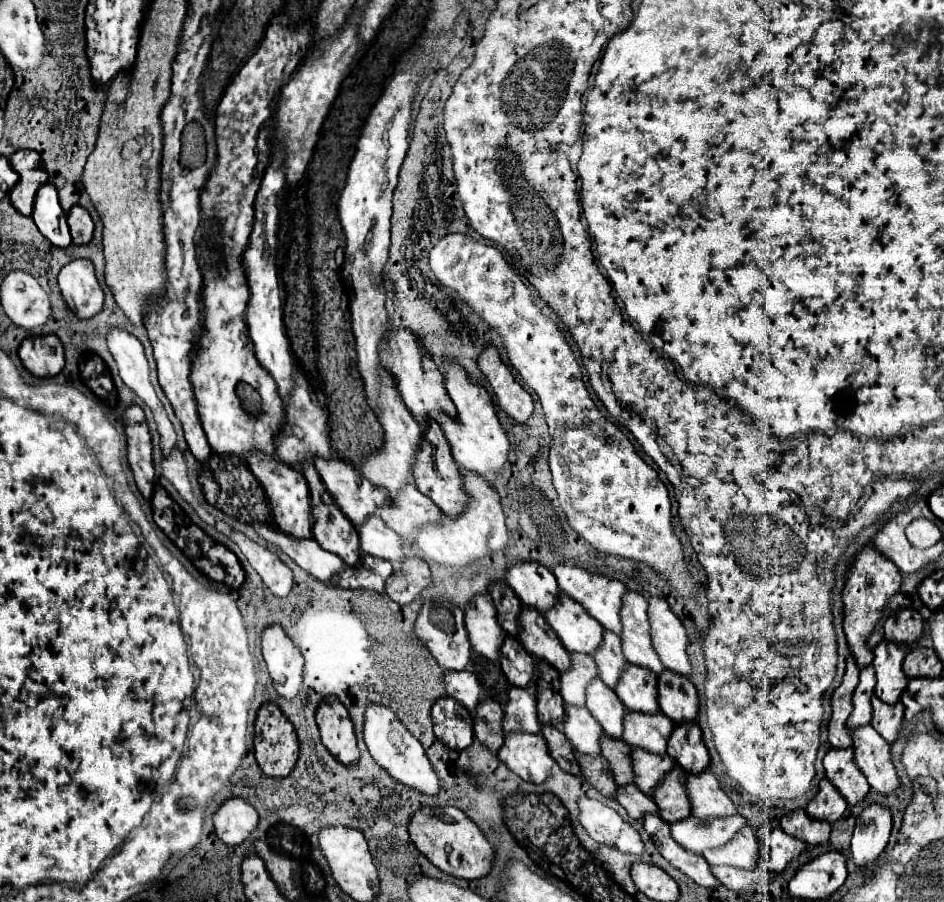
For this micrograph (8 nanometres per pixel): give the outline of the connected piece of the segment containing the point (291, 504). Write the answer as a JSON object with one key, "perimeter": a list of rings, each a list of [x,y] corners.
{"perimeter":[[[251,457],[249,469],[255,473],[259,483],[263,485],[267,499],[273,507],[273,517],[279,529],[295,539],[311,539],[313,533],[313,517],[311,517],[311,495],[309,495],[309,485],[303,477],[303,473],[295,473],[295,469],[287,469],[279,459],[277,461],[267,461],[267,457]]]}

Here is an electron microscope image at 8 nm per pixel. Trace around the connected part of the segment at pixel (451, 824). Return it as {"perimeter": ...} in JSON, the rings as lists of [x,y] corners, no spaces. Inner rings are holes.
{"perimeter":[[[433,807],[417,811],[409,825],[409,833],[417,849],[447,875],[473,881],[487,877],[493,869],[495,847],[487,841],[481,829],[455,807]]]}

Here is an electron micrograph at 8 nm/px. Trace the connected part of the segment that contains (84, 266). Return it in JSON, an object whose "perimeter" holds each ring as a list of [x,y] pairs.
{"perimeter":[[[75,259],[59,273],[59,289],[69,309],[79,319],[95,317],[103,309],[103,289],[97,283],[93,263],[89,259]]]}

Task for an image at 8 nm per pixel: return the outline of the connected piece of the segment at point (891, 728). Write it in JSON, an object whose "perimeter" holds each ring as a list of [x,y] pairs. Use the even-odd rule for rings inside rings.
{"perimeter":[[[873,697],[873,721],[871,725],[875,727],[875,731],[887,741],[887,743],[895,743],[901,735],[903,729],[903,703],[895,703],[895,705],[887,705],[883,701],[879,701],[877,697]]]}

